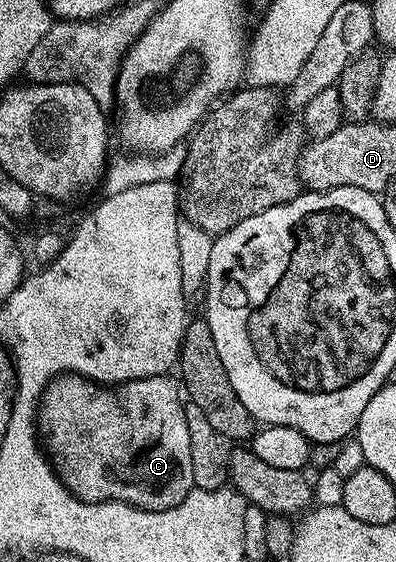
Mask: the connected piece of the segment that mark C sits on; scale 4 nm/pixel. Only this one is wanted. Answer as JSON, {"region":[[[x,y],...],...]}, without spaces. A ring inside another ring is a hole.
{"region":[[[74,373],[56,375],[43,391],[37,408],[37,430],[41,436],[42,446],[45,448],[58,476],[79,499],[87,503],[106,503],[118,497],[131,507],[139,507],[143,511],[168,511],[170,507],[179,507],[192,494],[195,487],[193,477],[193,453],[189,449],[189,425],[185,421],[185,399],[181,394],[178,382],[171,380],[170,374],[154,375],[144,379],[134,379],[128,383],[115,386],[100,385]]]}

